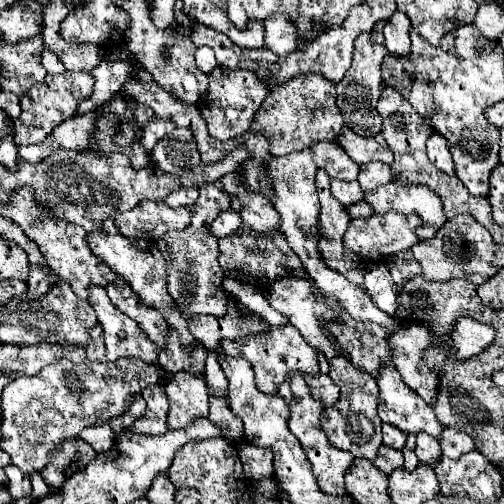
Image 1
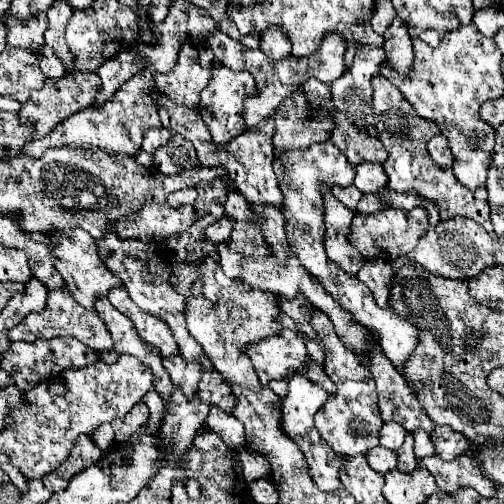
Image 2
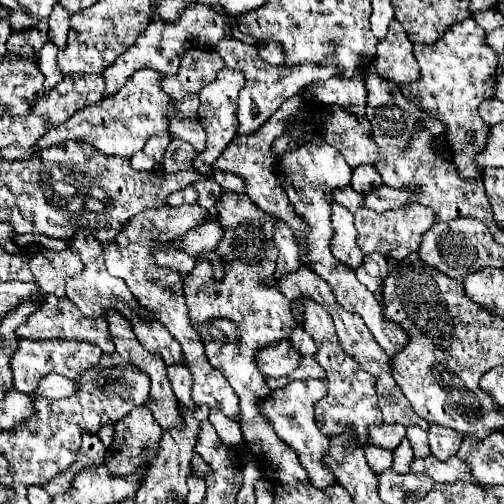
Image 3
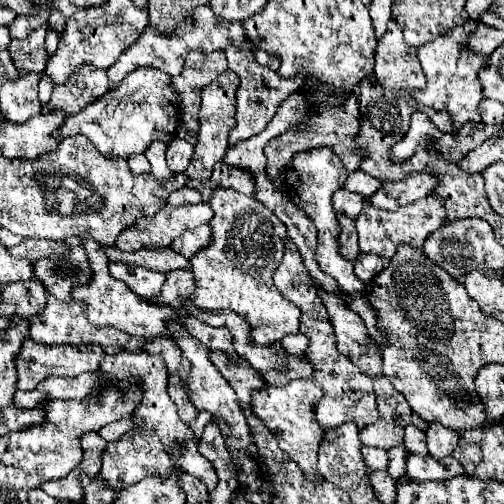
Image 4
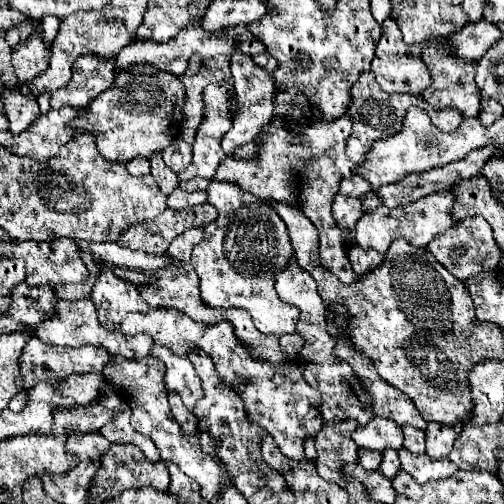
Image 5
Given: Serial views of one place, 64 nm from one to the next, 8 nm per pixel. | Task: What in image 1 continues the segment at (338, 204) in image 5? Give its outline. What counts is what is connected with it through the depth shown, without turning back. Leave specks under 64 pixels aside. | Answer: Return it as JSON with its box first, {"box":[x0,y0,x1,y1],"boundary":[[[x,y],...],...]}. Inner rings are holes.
{"box":[332,180,364,208],"boundary":[[[332,180],[332,196],[342,202],[346,208],[352,206],[354,202],[360,202],[364,192],[358,186],[358,182],[340,182],[340,180]]]}

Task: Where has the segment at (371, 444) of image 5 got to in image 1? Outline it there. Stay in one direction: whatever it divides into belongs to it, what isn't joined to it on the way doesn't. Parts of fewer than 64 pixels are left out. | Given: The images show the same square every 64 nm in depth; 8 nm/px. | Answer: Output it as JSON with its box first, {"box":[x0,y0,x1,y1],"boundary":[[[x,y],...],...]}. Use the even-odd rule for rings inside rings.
{"box":[382,424,406,450],"boundary":[[[384,424],[382,426],[382,434],[384,434],[384,444],[394,448],[394,450],[402,450],[406,444],[406,432],[400,432],[400,428],[392,426],[392,424]]]}

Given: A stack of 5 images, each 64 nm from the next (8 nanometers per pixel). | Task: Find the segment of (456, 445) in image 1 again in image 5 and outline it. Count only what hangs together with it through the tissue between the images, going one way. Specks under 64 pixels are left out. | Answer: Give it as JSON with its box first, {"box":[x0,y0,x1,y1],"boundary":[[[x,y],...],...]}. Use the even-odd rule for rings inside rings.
{"box":[426,424,456,460],"boundary":[[[428,424],[426,428],[426,454],[432,460],[446,458],[448,452],[452,450],[456,438],[456,430],[448,428],[444,424]]]}

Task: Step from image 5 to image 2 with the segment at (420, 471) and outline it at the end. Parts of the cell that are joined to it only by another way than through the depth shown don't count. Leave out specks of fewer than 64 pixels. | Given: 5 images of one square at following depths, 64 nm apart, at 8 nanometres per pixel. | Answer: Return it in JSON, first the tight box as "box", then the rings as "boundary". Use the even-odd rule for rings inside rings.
{"box":[418,456,496,498],"boundary":[[[430,456],[424,460],[418,460],[420,468],[426,468],[440,490],[444,492],[454,492],[462,486],[472,486],[476,488],[478,494],[490,498],[496,492],[496,484],[492,484],[480,470],[478,470],[478,462],[476,458],[470,456],[462,456],[456,460],[442,460],[440,456]]]}

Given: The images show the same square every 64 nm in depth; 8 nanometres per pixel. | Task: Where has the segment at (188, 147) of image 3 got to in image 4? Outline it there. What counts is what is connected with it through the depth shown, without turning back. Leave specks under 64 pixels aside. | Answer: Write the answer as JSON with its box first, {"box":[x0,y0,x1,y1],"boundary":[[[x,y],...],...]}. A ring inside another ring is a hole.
{"box":[166,138,194,172],"boundary":[[[174,138],[166,150],[166,162],[168,162],[170,170],[184,172],[192,158],[192,152],[194,152],[194,146],[190,142],[186,142],[184,138]]]}

